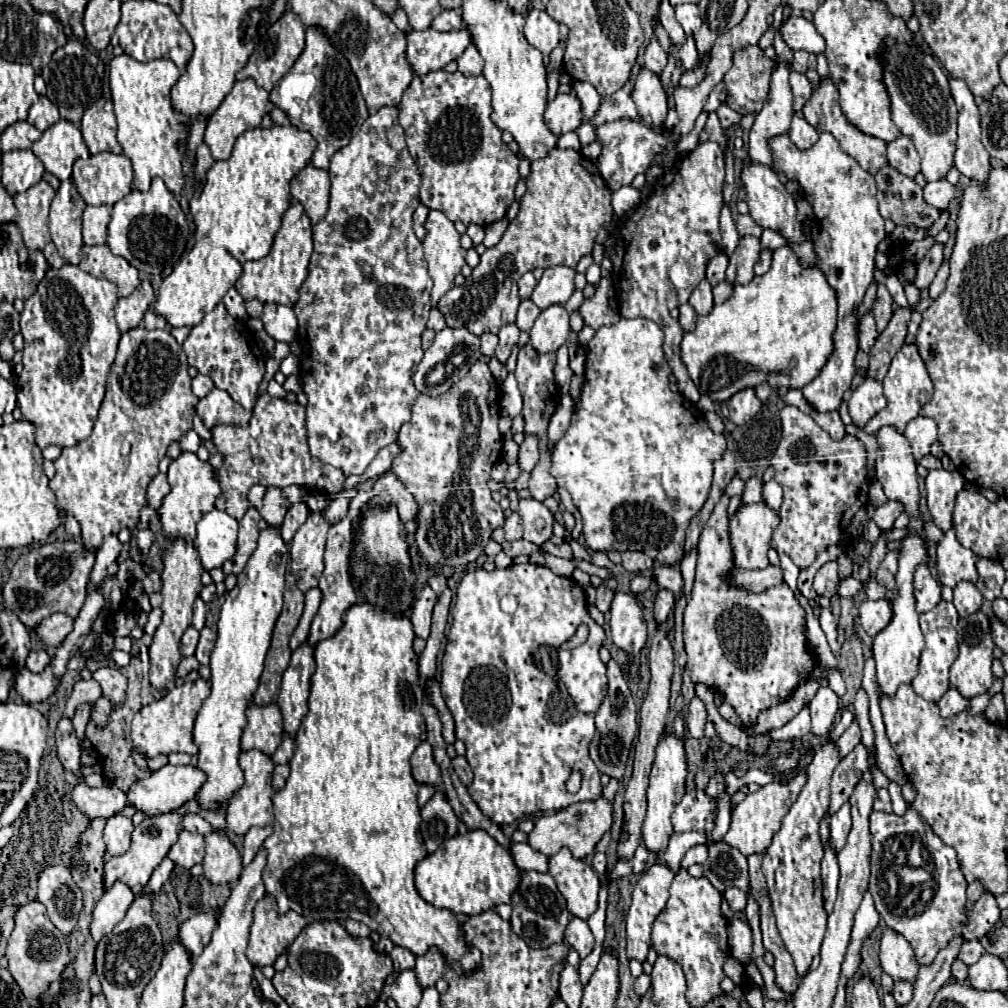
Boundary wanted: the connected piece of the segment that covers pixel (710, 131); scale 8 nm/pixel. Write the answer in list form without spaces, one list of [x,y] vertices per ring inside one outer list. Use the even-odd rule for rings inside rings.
[[[710,113],[710,115],[708,115],[708,121],[706,121],[706,125],[704,125],[702,133],[700,133],[700,139],[704,139],[704,141],[714,141],[714,143],[718,143],[718,145],[722,147],[722,151],[726,151],[728,141],[726,141],[724,129],[722,129],[720,119],[718,119],[716,113]]]

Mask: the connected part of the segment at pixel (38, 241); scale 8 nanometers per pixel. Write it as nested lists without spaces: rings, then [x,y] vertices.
[[[42,179],[24,193],[14,195],[14,205],[20,213],[16,225],[24,235],[24,243],[30,251],[44,249],[50,241],[48,233],[48,209],[54,197],[54,189]]]

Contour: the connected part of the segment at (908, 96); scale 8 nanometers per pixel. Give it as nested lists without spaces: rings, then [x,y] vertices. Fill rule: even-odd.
[[[890,39],[886,43],[890,47],[884,53],[884,83],[892,101],[892,119],[900,133],[914,141],[914,147],[922,159],[922,175],[926,181],[944,179],[954,167],[956,151],[956,105],[950,95],[948,77],[926,45],[910,47],[898,45]]]

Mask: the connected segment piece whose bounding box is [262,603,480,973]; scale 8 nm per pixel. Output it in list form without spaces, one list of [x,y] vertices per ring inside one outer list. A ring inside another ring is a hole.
[[[362,603],[362,605],[352,605],[344,613],[344,625],[336,633],[336,637],[324,639],[316,645],[316,655],[314,655],[316,671],[310,679],[312,687],[310,687],[310,699],[308,699],[308,713],[302,719],[302,725],[296,733],[298,749],[296,749],[294,757],[290,759],[292,771],[290,771],[290,777],[286,779],[284,789],[280,789],[272,797],[272,801],[274,801],[274,823],[272,823],[274,833],[262,845],[266,851],[264,885],[266,885],[266,893],[272,895],[278,905],[278,915],[284,915],[286,911],[294,909],[308,923],[312,923],[312,921],[344,923],[346,919],[356,919],[360,923],[366,923],[370,929],[374,927],[380,935],[388,935],[396,945],[410,949],[414,955],[424,955],[432,945],[436,945],[444,953],[446,961],[452,963],[452,967],[458,973],[466,973],[466,971],[472,971],[474,967],[478,967],[480,953],[476,949],[470,949],[466,943],[462,943],[460,923],[454,919],[454,915],[448,909],[436,909],[434,905],[426,903],[414,887],[414,867],[428,853],[426,853],[426,847],[420,837],[420,807],[416,801],[418,783],[414,781],[414,777],[410,773],[410,755],[420,745],[420,733],[422,733],[418,723],[422,723],[422,719],[424,719],[420,713],[420,703],[424,703],[424,691],[420,691],[420,675],[416,671],[418,657],[414,655],[412,641],[414,641],[414,631],[412,631],[412,623],[408,617],[404,617],[404,615],[394,617],[380,609],[370,607],[368,603]],[[384,927],[394,927],[394,931],[384,933]]]

